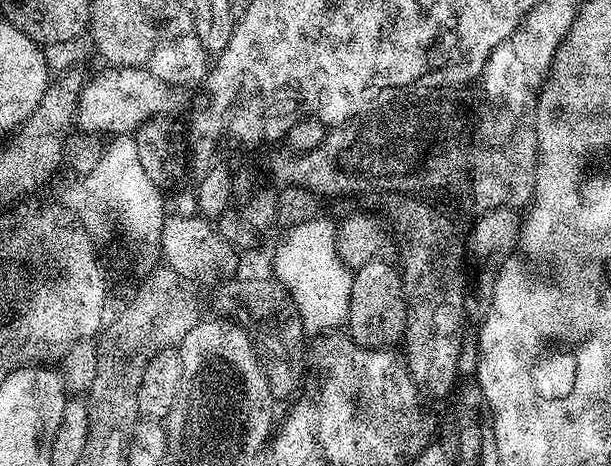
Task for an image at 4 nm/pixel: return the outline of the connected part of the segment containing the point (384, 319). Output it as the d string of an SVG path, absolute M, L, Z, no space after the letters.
M381 258L355 268L350 285L347 334L360 347L371 351L392 349L403 340L406 329L406 297L399 270Z

